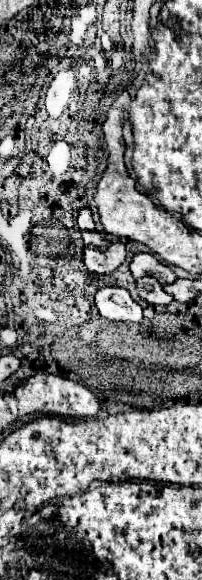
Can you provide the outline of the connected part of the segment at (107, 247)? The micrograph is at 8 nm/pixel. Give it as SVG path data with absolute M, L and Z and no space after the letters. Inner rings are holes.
M89 208L79 210L77 218L79 230L83 234L85 250L83 250L83 262L89 272L93 274L111 274L115 272L127 256L127 248L123 242L109 242L95 230L95 222Z

